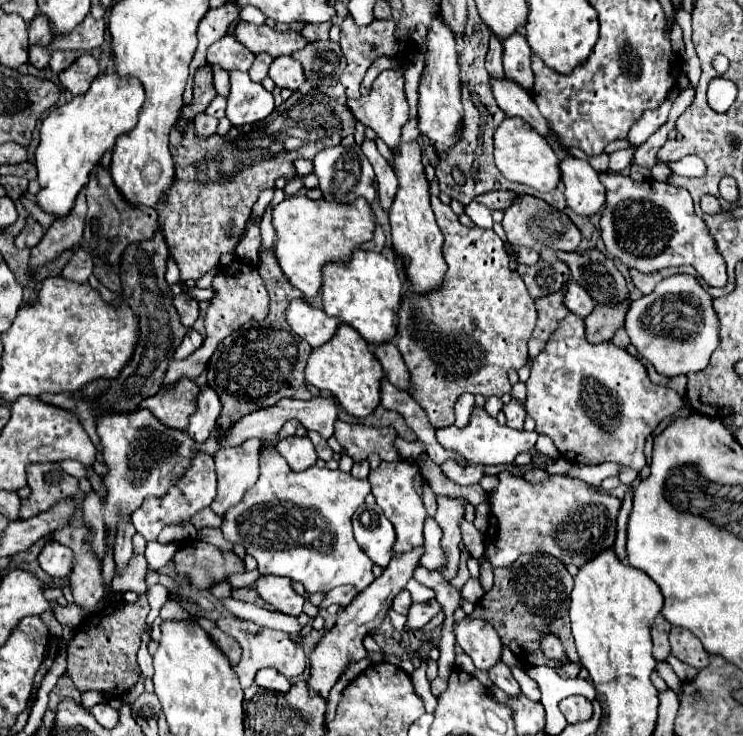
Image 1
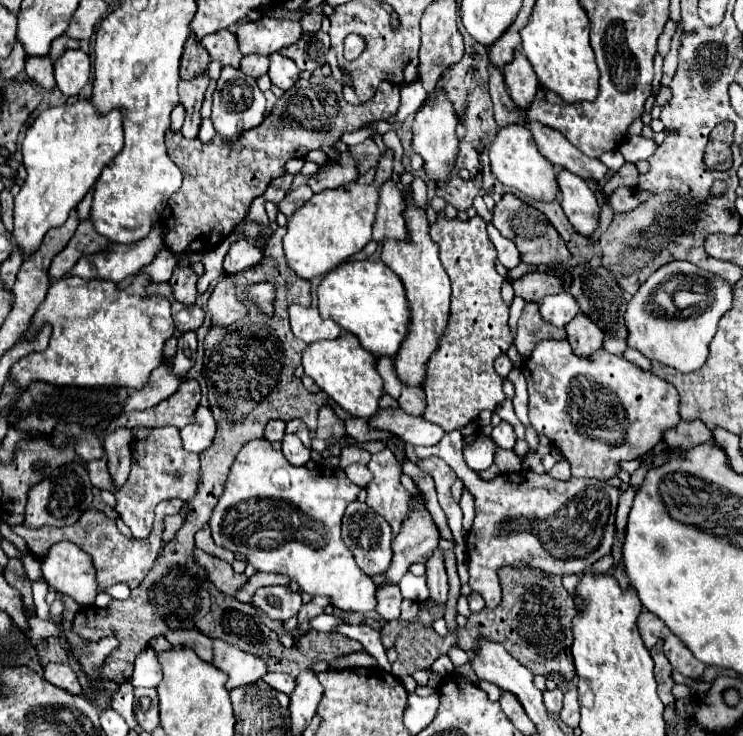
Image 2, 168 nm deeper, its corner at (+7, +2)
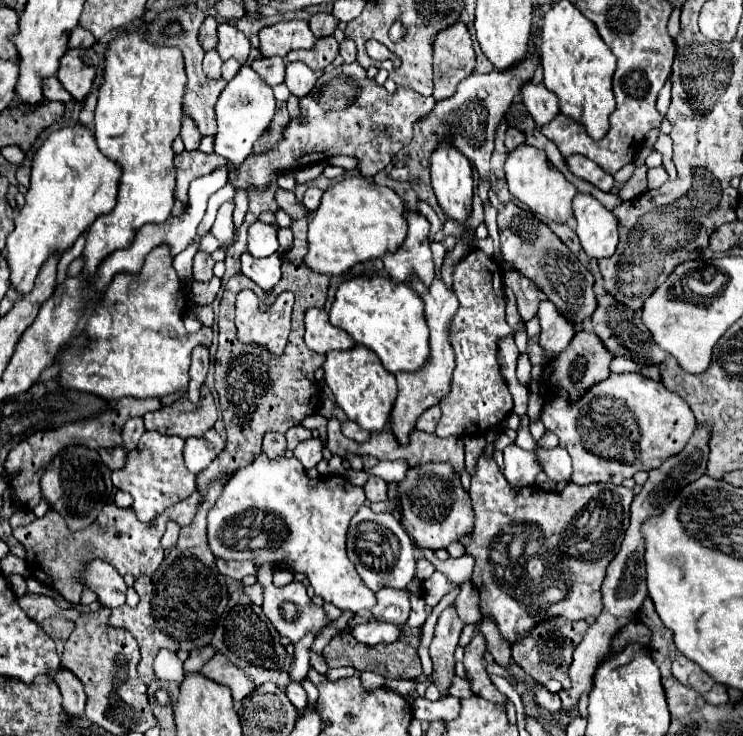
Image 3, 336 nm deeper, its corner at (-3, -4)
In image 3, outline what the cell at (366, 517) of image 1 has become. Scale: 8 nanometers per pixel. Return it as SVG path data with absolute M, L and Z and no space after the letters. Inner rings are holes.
M362 507L350 521L346 535L346 551L360 579L372 591L380 591L384 587L406 589L416 575L414 543L394 513L374 513L370 507Z

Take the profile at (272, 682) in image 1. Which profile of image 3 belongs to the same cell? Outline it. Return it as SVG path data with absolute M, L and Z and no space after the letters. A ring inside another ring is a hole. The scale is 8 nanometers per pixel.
M290 683L286 695L288 695L290 703L292 703L298 711L306 707L306 691L304 691L304 687L302 687L300 683Z

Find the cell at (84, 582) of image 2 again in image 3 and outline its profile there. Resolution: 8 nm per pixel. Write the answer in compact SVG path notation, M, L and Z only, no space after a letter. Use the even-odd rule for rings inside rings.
M90 561L84 571L84 583L98 593L98 601L108 607L120 607L126 603L126 583L114 567L104 561Z

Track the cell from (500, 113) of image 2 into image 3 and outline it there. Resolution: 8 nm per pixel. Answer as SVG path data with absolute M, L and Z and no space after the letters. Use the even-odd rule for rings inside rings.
M508 129L506 131L506 151L514 151L518 145L522 145L526 139L524 139L524 133L520 133L518 129Z

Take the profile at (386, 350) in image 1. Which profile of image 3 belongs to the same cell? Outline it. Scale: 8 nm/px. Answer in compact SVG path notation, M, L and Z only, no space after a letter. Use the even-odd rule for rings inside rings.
M436 405L436 407L432 407L432 409L428 409L428 411L424 411L424 413L420 415L420 419L418 419L418 423L416 423L416 429L426 431L426 433L434 433L438 419L440 419L440 407Z

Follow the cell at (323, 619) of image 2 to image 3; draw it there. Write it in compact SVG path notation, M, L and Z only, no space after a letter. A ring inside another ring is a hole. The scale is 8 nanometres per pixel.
M368 621L360 623L352 629L352 635L366 643L366 645L378 645L378 643L394 643L402 635L402 627L394 623L382 623L382 621Z

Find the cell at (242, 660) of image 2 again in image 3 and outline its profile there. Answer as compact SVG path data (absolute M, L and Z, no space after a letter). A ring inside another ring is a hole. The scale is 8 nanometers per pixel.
M216 653L202 669L200 675L204 675L206 679L212 679L220 685L230 687L234 701L244 699L246 695L250 695L250 691L254 689L254 685L250 683L250 679L246 677L246 673L238 667L234 667L222 653Z

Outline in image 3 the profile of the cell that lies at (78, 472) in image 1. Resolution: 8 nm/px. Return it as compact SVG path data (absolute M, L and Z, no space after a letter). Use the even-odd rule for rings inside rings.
M158 431L144 433L136 449L128 453L128 463L124 469L112 473L112 483L116 489L128 491L134 497L134 511L138 519L150 523L164 509L192 495L196 487L196 475L190 473L184 465L184 439L178 435L162 435Z

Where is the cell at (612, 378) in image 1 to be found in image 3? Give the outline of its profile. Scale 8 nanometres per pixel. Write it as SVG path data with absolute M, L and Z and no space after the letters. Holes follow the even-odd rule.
M612 373L574 405L568 405L566 391L550 387L542 421L570 453L574 463L572 483L576 485L620 485L636 471L656 469L668 457L678 455L696 429L696 419L684 399L668 391L660 381L652 381L640 373Z

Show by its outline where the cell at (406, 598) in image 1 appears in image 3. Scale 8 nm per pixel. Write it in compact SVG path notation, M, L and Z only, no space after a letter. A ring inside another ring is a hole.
M382 589L376 593L376 605L372 607L372 615L376 621L404 625L408 619L408 611L410 611L408 591Z

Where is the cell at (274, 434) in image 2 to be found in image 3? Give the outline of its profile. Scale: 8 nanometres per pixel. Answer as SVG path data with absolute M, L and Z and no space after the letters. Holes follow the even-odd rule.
M266 433L262 451L268 455L268 459L278 459L286 451L286 437L282 433Z

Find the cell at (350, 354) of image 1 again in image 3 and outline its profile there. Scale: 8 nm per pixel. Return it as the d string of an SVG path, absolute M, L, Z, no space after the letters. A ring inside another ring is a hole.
M356 345L350 351L330 351L326 353L326 363L322 369L324 381L332 389L336 403L346 413L346 417L366 431L382 431L396 399L396 379L382 367L374 351L362 345Z

